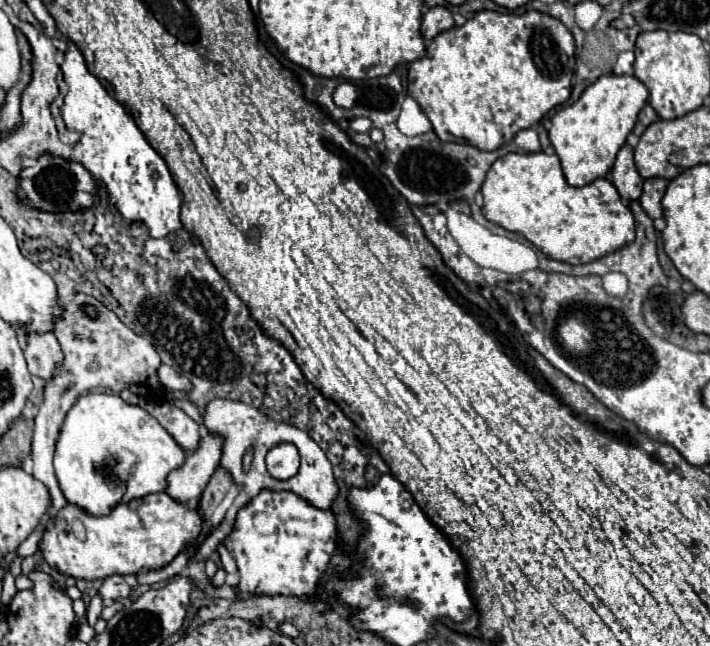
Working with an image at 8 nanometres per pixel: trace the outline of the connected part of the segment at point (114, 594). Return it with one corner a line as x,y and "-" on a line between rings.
108,576
100,588
100,596
104,600
120,600
132,596
132,588
126,584
124,576

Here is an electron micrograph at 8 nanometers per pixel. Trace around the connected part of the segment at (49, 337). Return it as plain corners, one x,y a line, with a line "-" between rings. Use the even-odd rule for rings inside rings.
30,332
24,356
28,362
28,372
42,380
52,378
56,364
62,362
62,350
52,332

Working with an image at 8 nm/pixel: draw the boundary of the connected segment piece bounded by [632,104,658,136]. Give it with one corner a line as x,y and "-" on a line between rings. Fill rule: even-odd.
646,104
642,110
640,110
640,114
638,114
638,122
636,122
636,126
634,126
634,134
642,134
654,120
658,120
658,114
654,112
654,108
650,106
650,104

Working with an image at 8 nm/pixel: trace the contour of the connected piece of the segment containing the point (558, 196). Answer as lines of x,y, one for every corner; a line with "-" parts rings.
546,152
506,154
498,158
486,174
486,180
482,184
482,196
484,196
482,212
490,222
510,232
522,234
538,250
542,250
544,254
560,262
588,264
588,262
594,262
596,258
612,254
624,248
626,244
634,242
634,216
618,196
618,190
614,188
614,184
606,178
596,178
594,182
582,188
574,188
566,184
566,178
562,174
560,160
556,154
546,154

